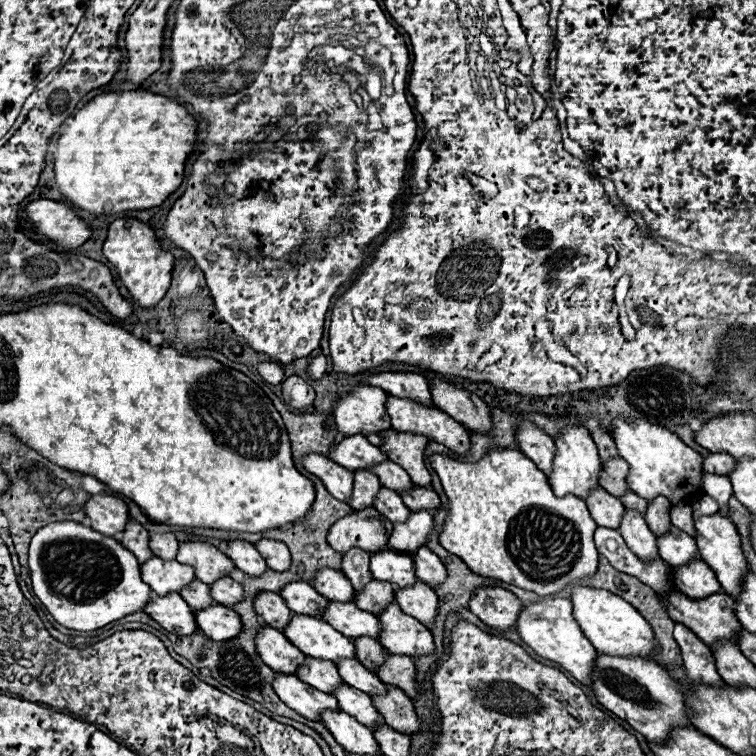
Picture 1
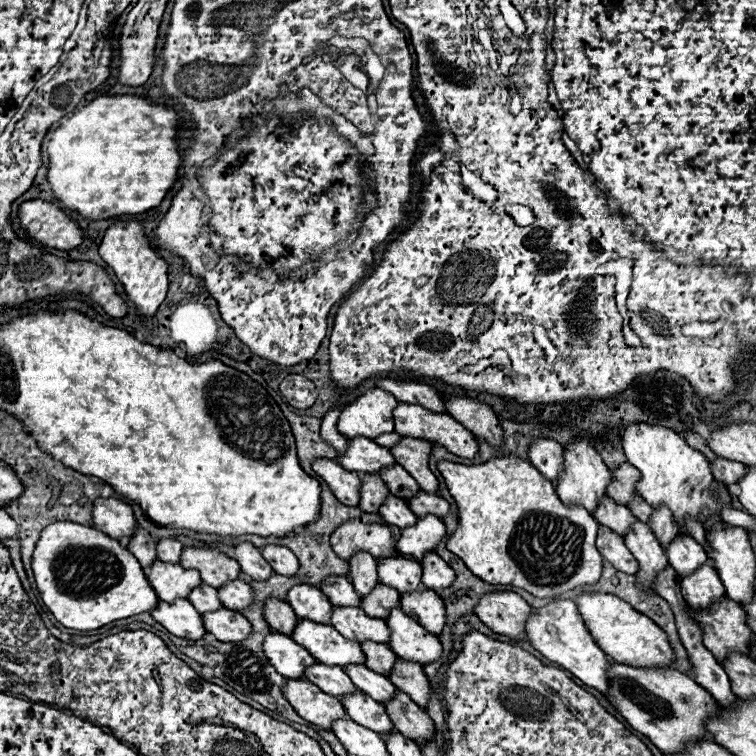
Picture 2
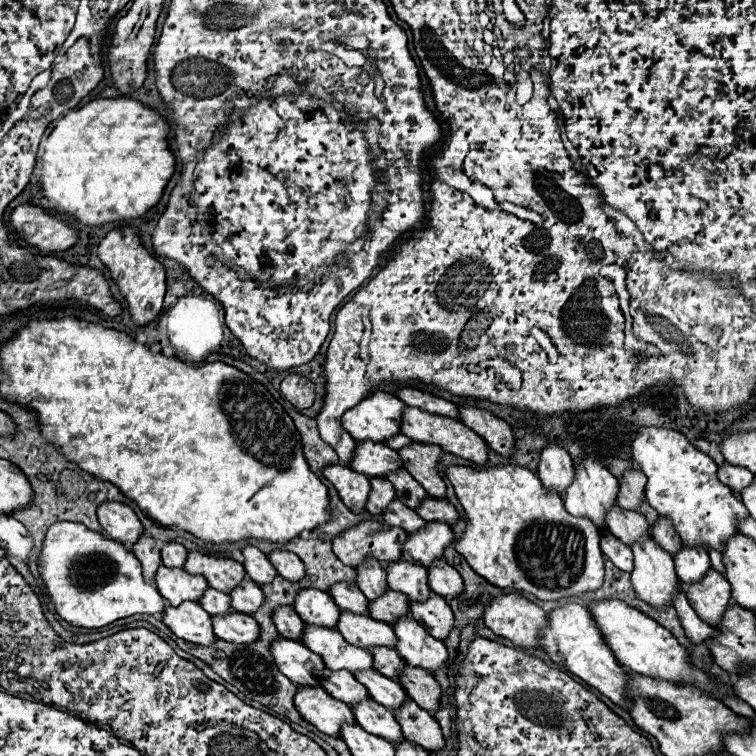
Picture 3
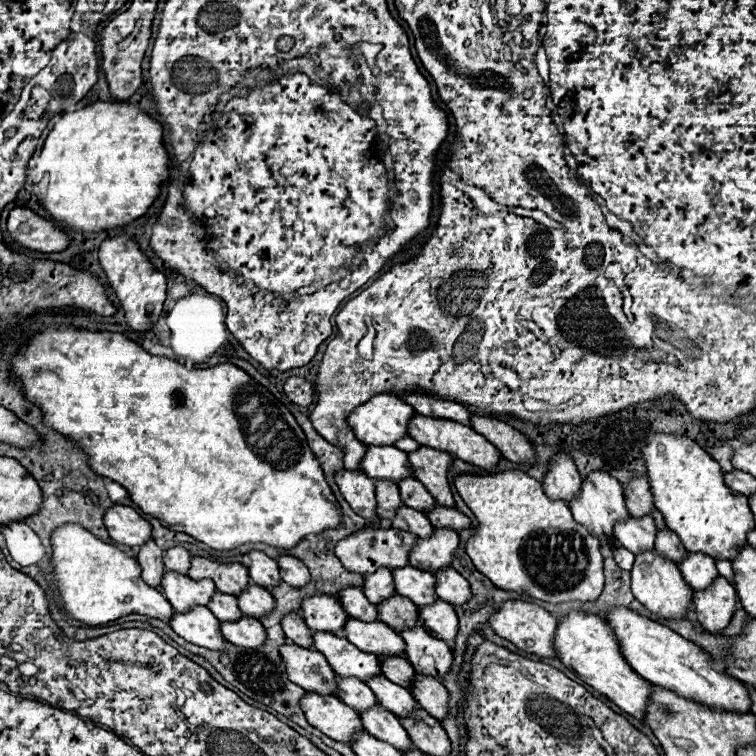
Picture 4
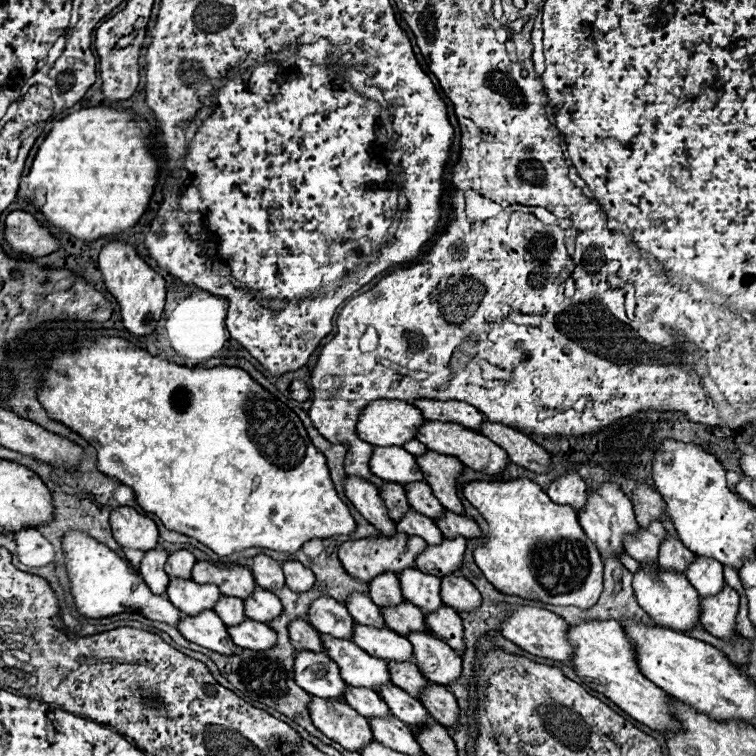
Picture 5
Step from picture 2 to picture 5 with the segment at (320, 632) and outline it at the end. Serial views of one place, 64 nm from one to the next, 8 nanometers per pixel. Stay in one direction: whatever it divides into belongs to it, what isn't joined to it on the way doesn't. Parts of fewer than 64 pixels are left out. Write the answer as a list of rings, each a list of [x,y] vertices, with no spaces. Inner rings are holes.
[[[320,636],[320,640],[326,650],[326,656],[338,664],[344,682],[370,690],[376,690],[378,684],[390,682],[390,674],[384,660],[362,652],[350,640],[338,640],[332,636]]]

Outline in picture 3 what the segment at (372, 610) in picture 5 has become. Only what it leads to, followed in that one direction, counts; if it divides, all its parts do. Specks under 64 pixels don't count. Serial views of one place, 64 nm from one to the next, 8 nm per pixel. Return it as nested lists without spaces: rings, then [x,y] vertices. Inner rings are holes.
[[[340,582],[334,584],[328,594],[336,602],[340,610],[350,610],[354,614],[368,614],[368,600],[362,596],[362,592],[350,584],[350,582]]]

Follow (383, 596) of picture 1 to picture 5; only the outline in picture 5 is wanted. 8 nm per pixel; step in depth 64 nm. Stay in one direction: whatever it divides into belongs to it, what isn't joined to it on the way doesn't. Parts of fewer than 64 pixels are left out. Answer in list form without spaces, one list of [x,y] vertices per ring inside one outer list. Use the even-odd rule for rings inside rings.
[[[406,600],[406,604],[396,604],[396,606],[382,608],[382,616],[384,616],[386,626],[390,630],[402,634],[402,636],[408,634],[408,632],[428,630],[422,610],[418,606],[414,606],[412,602],[408,602],[408,600]]]

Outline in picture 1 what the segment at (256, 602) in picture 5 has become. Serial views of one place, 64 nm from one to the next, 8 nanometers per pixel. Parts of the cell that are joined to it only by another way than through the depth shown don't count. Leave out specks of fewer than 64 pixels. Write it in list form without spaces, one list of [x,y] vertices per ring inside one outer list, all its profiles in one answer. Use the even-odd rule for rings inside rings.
[[[222,576],[216,582],[212,582],[210,586],[210,596],[216,604],[224,604],[224,606],[232,606],[236,602],[240,602],[244,598],[242,586],[238,582],[234,582],[230,576]]]

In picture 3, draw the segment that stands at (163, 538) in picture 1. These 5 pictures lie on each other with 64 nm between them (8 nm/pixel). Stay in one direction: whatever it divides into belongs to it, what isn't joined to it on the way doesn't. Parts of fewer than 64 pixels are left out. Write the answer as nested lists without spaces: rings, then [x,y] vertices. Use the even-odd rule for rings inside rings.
[[[168,542],[162,546],[160,550],[162,554],[162,564],[168,566],[168,568],[184,568],[184,562],[186,562],[186,554],[188,550],[182,546],[182,544],[174,544],[174,542]]]

